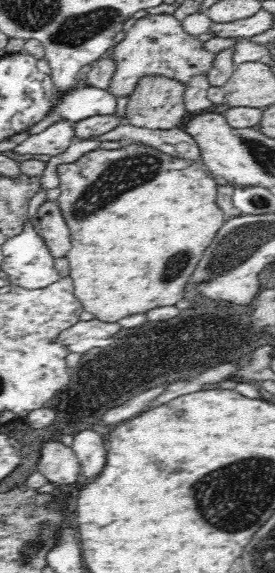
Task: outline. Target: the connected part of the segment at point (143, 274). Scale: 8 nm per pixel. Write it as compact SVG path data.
M125 142L118 149L102 150L96 149L83 156L77 161L62 164L58 168L60 196L57 198L58 206L62 208L62 214L70 226L71 248L68 250L67 258L70 260L70 277L73 281L74 295L82 303L86 312L94 313L96 319L104 323L116 323L118 319L134 313L146 313L152 309L164 306L176 306L178 299L182 299L182 287L196 269L198 261L202 259L202 253L208 249L208 245L214 241L218 229L222 227L227 217L222 209L218 209L218 183L216 177L209 173L200 161L174 157L160 149L144 143Z

